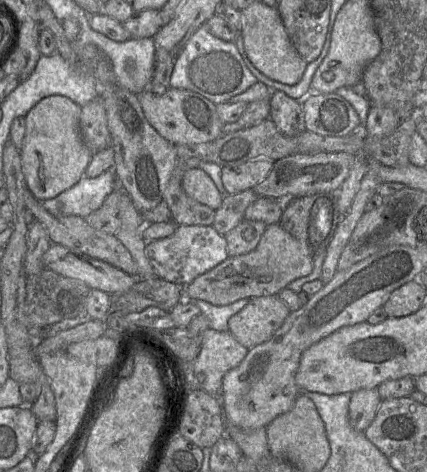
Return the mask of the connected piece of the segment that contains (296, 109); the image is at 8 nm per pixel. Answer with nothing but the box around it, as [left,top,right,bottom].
[269,91,306,137]

